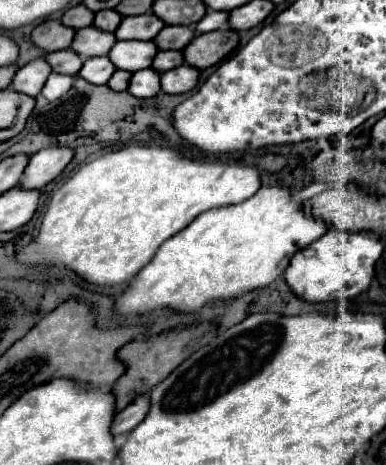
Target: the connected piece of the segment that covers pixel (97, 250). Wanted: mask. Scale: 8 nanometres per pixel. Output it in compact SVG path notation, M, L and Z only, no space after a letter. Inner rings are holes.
M132 144L84 164L66 184L62 184L50 198L38 236L16 252L16 260L26 268L64 266L88 284L118 286L136 276L152 260L160 244L184 230L198 214L212 208L240 204L254 196L258 188L260 172L256 168L198 162L182 158L170 148Z

